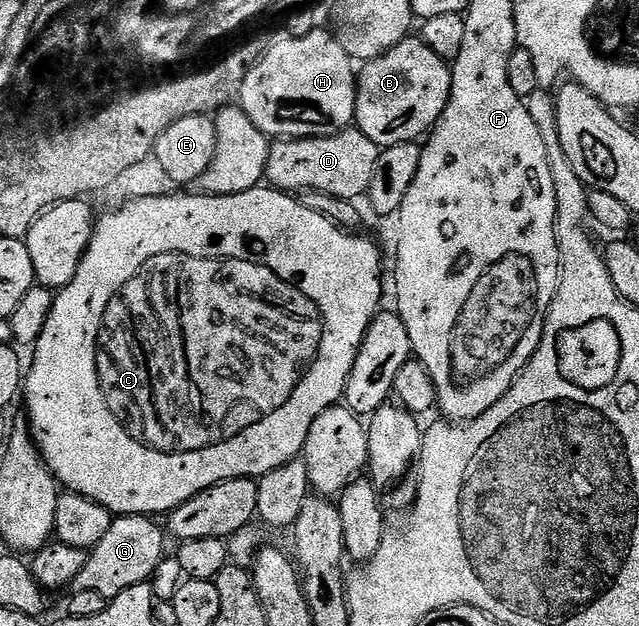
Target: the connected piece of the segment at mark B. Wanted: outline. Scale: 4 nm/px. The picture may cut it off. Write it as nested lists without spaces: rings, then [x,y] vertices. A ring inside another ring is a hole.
[[[420,38],[402,40],[396,46],[392,46],[392,50],[361,65],[356,76],[358,93],[354,124],[365,136],[372,138],[372,142],[376,142],[379,149],[421,141],[444,114],[444,106],[448,106],[452,90],[451,71],[451,65],[442,60],[440,54],[433,52]]]

